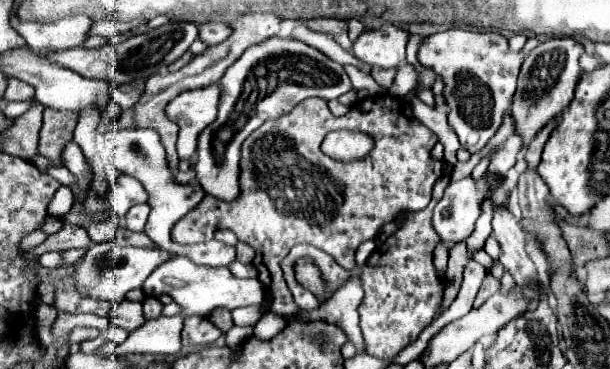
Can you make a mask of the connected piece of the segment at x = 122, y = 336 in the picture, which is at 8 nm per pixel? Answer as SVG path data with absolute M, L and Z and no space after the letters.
M112 317L112 323L110 323L110 329L108 329L108 335L106 335L106 337L108 337L114 345L120 345L120 343L126 341L128 331L122 329L120 325L116 325L116 321L114 321L114 317Z

